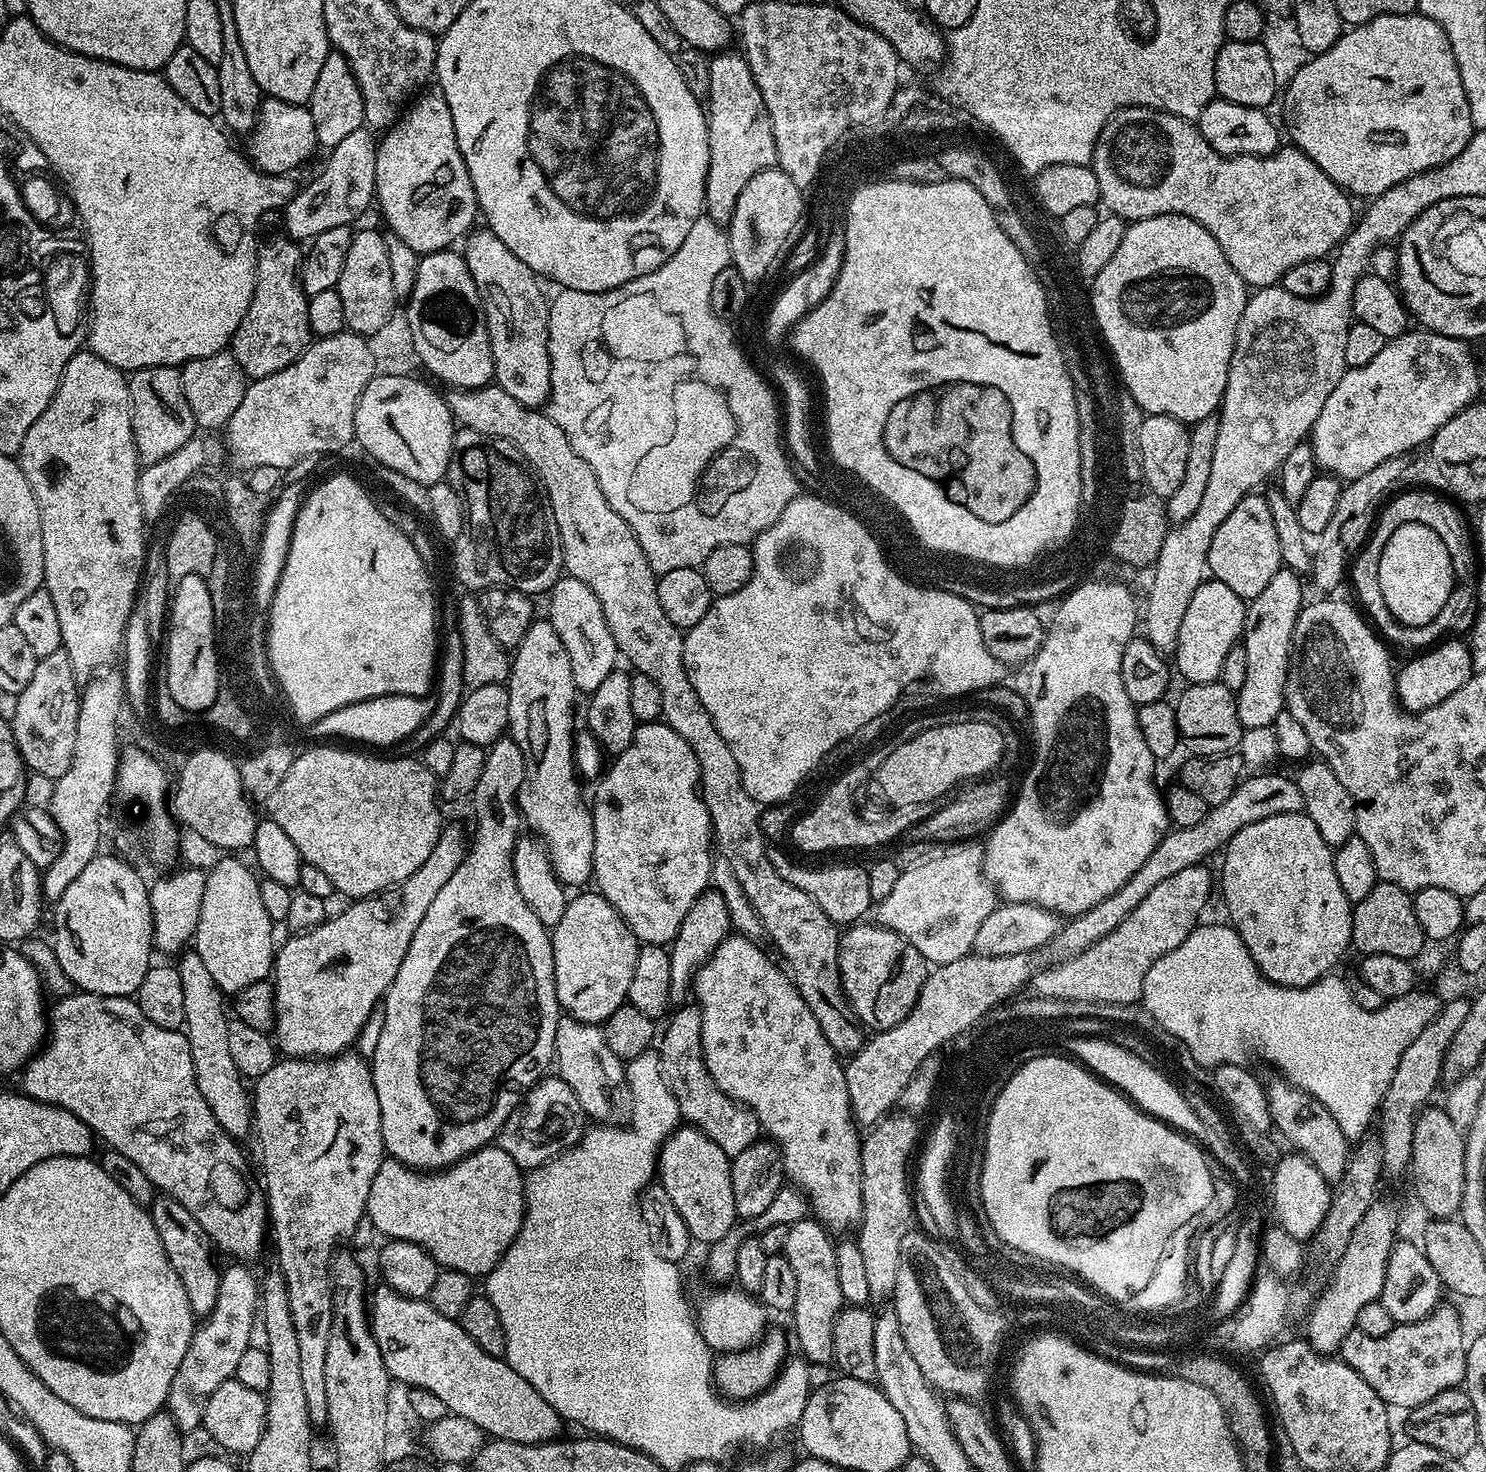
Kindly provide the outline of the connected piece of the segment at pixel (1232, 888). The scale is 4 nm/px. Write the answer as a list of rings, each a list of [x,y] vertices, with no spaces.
[[[1303,811],[1274,814],[1274,818],[1262,818],[1262,822],[1253,822],[1251,826],[1242,826],[1242,830],[1238,830],[1238,834],[1234,834],[1234,838],[1230,838],[1228,845],[1222,849],[1224,865],[1220,868],[1220,876],[1218,872],[1218,888],[1219,891],[1220,888],[1224,891],[1224,904],[1228,907],[1229,916],[1227,919],[1230,921],[1231,927],[1235,928],[1236,933],[1242,938],[1246,950],[1250,950],[1250,958],[1254,958],[1258,970],[1270,982],[1291,988],[1305,988],[1329,975],[1335,969],[1332,967],[1343,958],[1344,951],[1349,951],[1352,943],[1354,904],[1353,901],[1346,898],[1346,894],[1342,894],[1342,885],[1338,882],[1338,874],[1334,874],[1333,851],[1333,845],[1327,844],[1322,838],[1322,834],[1318,834],[1318,826],[1314,826],[1314,822],[1310,822],[1310,818],[1304,815]]]

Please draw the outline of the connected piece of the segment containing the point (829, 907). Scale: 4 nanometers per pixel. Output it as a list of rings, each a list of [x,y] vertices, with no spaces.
[[[774,846],[768,848],[770,866],[790,882],[790,886],[798,886],[798,890],[806,890],[818,906],[833,920],[837,926],[851,926],[863,921],[869,915],[874,901],[870,898],[870,878],[867,867],[859,868],[856,864],[832,864],[829,868],[807,868],[804,864],[795,864],[786,853]]]

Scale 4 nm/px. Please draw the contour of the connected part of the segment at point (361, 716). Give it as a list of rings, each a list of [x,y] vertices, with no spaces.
[[[386,695],[376,699],[366,699],[360,703],[352,703],[350,706],[342,707],[340,710],[328,712],[327,716],[318,719],[310,726],[310,732],[316,738],[348,738],[358,742],[366,742],[376,746],[388,746],[400,742],[412,735],[430,716],[431,708],[424,704],[423,697],[410,695]]]

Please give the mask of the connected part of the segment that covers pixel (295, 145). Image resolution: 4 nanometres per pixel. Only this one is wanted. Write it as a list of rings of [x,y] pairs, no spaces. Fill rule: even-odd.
[[[271,98],[261,99],[256,122],[247,133],[246,139],[248,159],[269,176],[295,173],[295,168],[306,163],[311,158],[312,151],[317,151],[318,148],[311,107]]]

